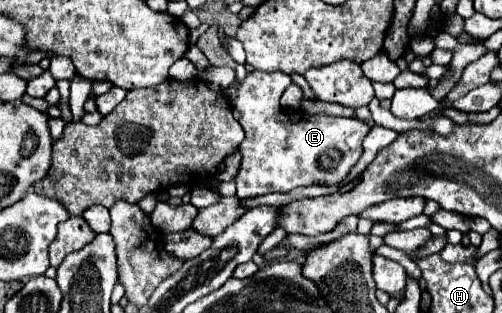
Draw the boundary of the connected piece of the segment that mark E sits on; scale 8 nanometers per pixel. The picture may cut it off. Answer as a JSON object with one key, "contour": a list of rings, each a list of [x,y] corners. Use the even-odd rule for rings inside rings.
{"contour":[[[253,71],[239,85],[233,107],[241,113],[241,127],[245,139],[239,145],[243,155],[239,175],[235,177],[237,197],[257,197],[267,193],[289,193],[303,185],[335,185],[347,177],[351,167],[363,153],[363,139],[369,133],[369,125],[357,119],[311,115],[307,111],[285,113],[279,107],[285,85],[291,85],[291,77],[285,73],[259,73]]]}

